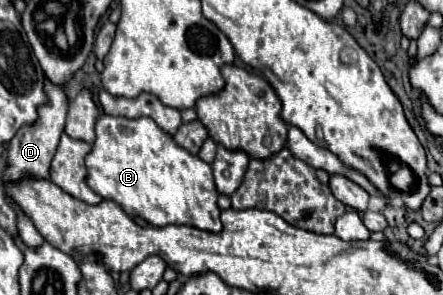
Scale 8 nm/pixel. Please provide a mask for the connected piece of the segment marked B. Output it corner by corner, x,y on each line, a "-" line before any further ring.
100,115
96,121
96,141
92,145
92,153
86,157
88,167
88,185
104,199
116,201
130,217
142,217
154,227
166,225
188,225
210,233
220,233
224,227
220,221
218,207
218,189
212,177
212,169
208,163
190,155
186,149
178,147
174,139
164,133
150,117
126,119
114,115

